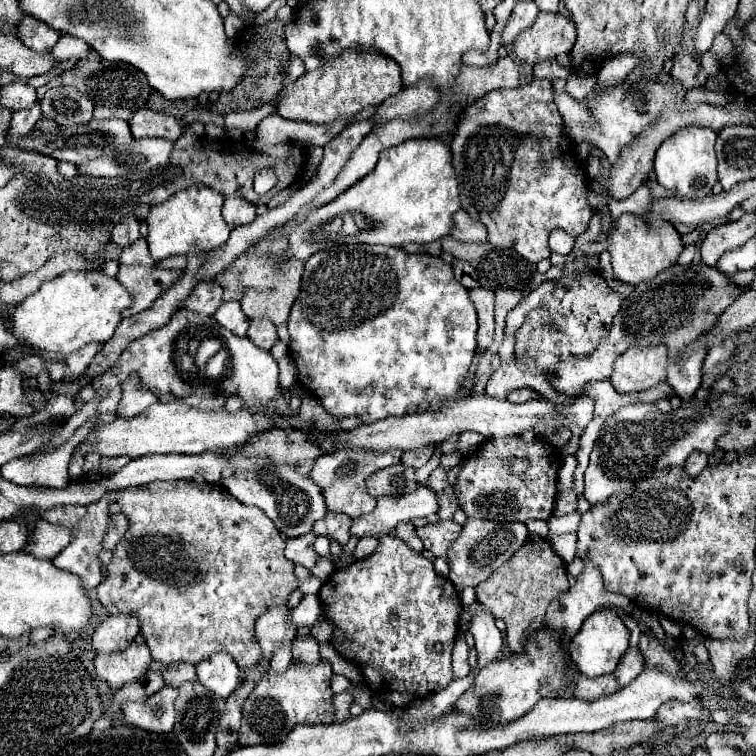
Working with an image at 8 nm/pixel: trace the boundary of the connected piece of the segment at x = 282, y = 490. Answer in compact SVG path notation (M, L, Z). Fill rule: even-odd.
M260 461L260 467L254 469L254 473L234 473L230 477L224 477L220 485L244 505L262 509L272 519L276 529L286 537L300 537L310 533L312 525L328 513L322 489L308 475L300 475L298 467L294 465Z

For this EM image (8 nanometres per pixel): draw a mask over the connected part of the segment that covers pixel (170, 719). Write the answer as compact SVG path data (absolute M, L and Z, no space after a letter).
M168 685L142 703L128 703L122 707L128 723L144 731L168 733L174 725L174 699L178 691Z

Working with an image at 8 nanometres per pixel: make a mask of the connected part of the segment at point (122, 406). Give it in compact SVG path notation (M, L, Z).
M126 379L122 385L122 399L118 403L118 415L126 419L136 417L156 401L158 401L156 395L152 395L146 387L142 387L138 379Z

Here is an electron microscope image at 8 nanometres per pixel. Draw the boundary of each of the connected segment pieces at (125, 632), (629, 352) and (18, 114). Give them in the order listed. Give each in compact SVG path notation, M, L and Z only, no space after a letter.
M108 615L94 631L92 645L98 653L114 653L124 649L140 633L140 619L134 615Z
M630 347L616 361L612 385L618 393L636 393L656 387L666 379L666 347Z
M38 101L28 109L14 111L12 121L10 121L10 127L12 127L10 137L24 137L24 133L28 133L34 127L34 123L40 119L40 115L42 115L42 109L40 109Z

